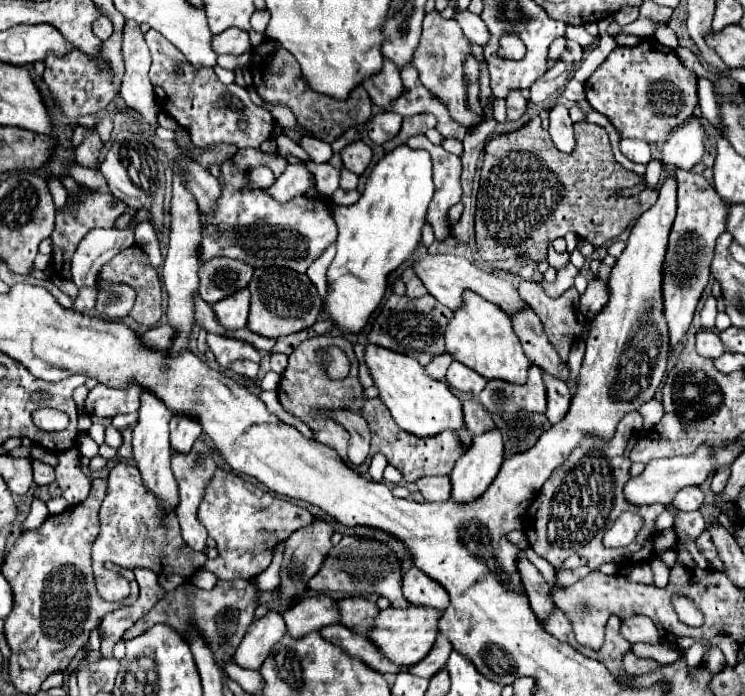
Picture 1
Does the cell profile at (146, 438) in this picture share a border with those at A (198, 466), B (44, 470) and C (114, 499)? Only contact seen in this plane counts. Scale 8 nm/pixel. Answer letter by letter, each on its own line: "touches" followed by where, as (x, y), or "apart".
A: touches (175, 480)
B: apart
C: touches (149, 489)

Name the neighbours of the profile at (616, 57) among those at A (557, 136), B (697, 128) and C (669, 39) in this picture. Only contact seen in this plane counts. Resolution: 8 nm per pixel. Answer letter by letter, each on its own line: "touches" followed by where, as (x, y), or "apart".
A: apart
B: touches (674, 128)
C: touches (663, 44)

